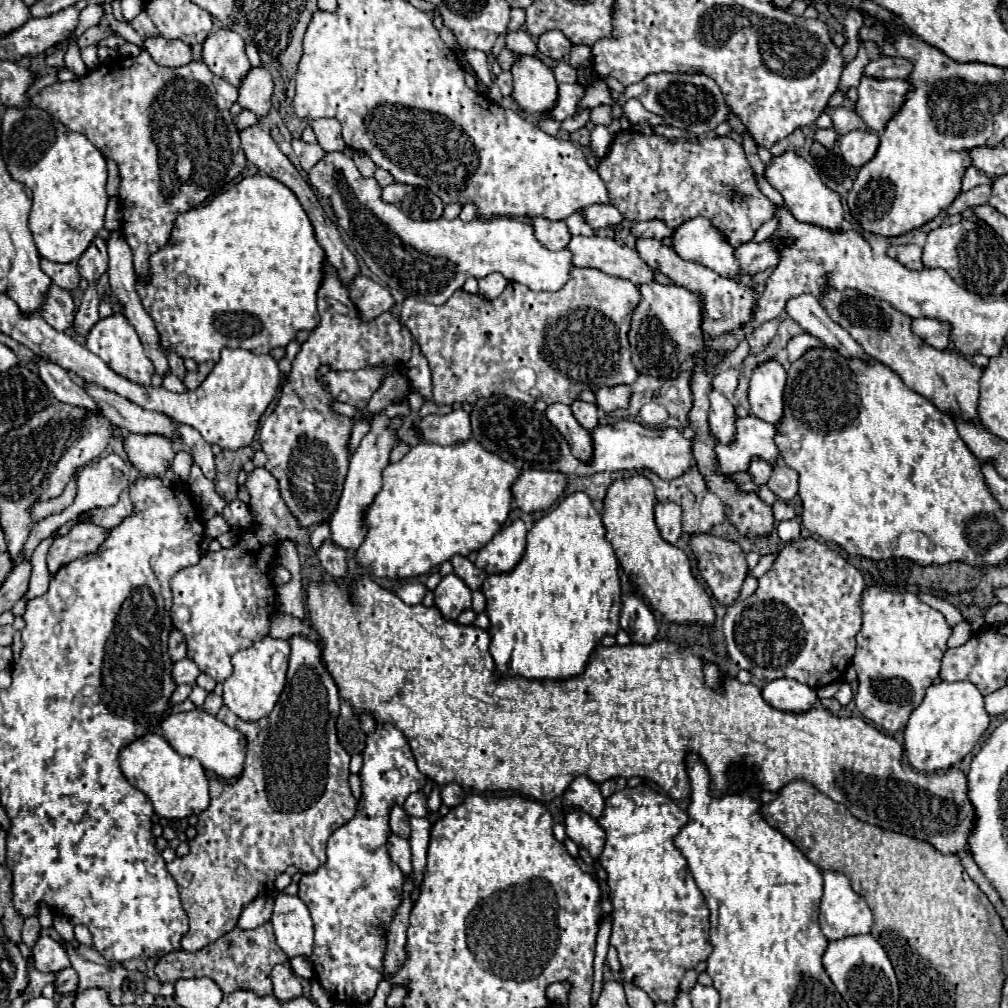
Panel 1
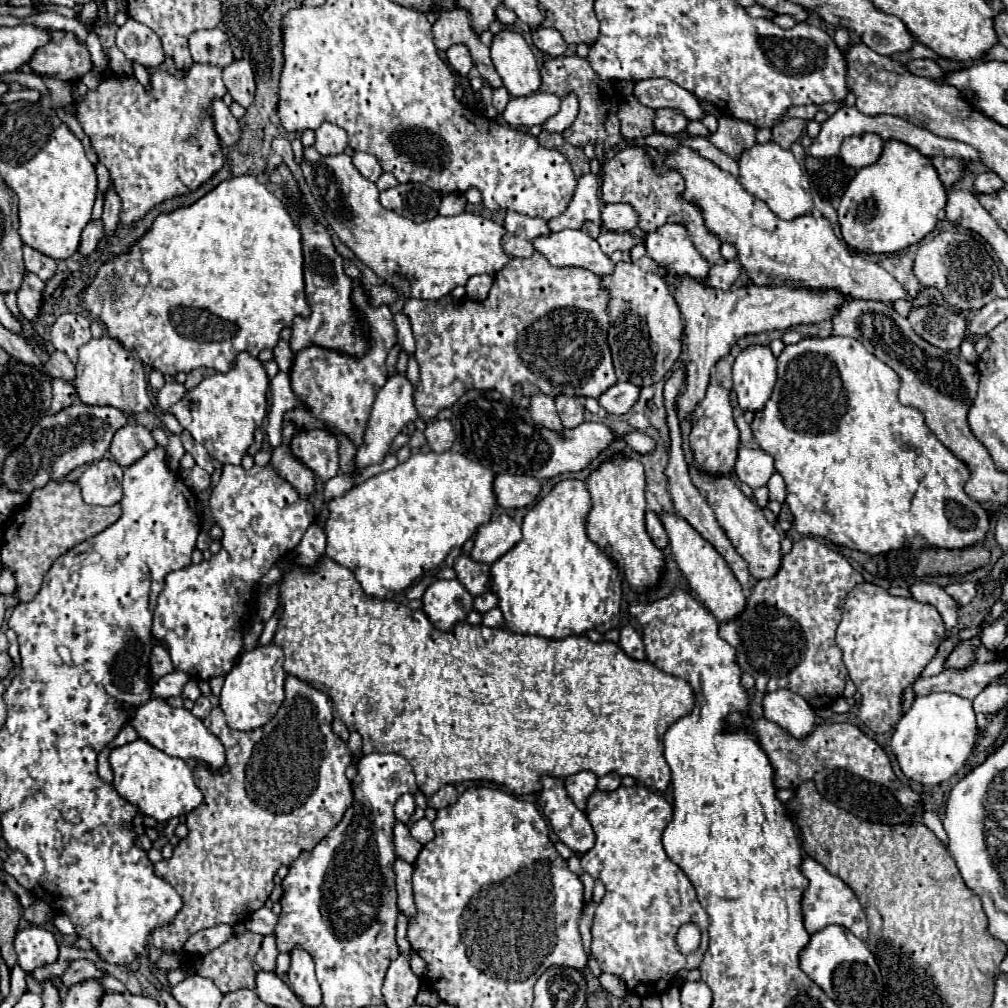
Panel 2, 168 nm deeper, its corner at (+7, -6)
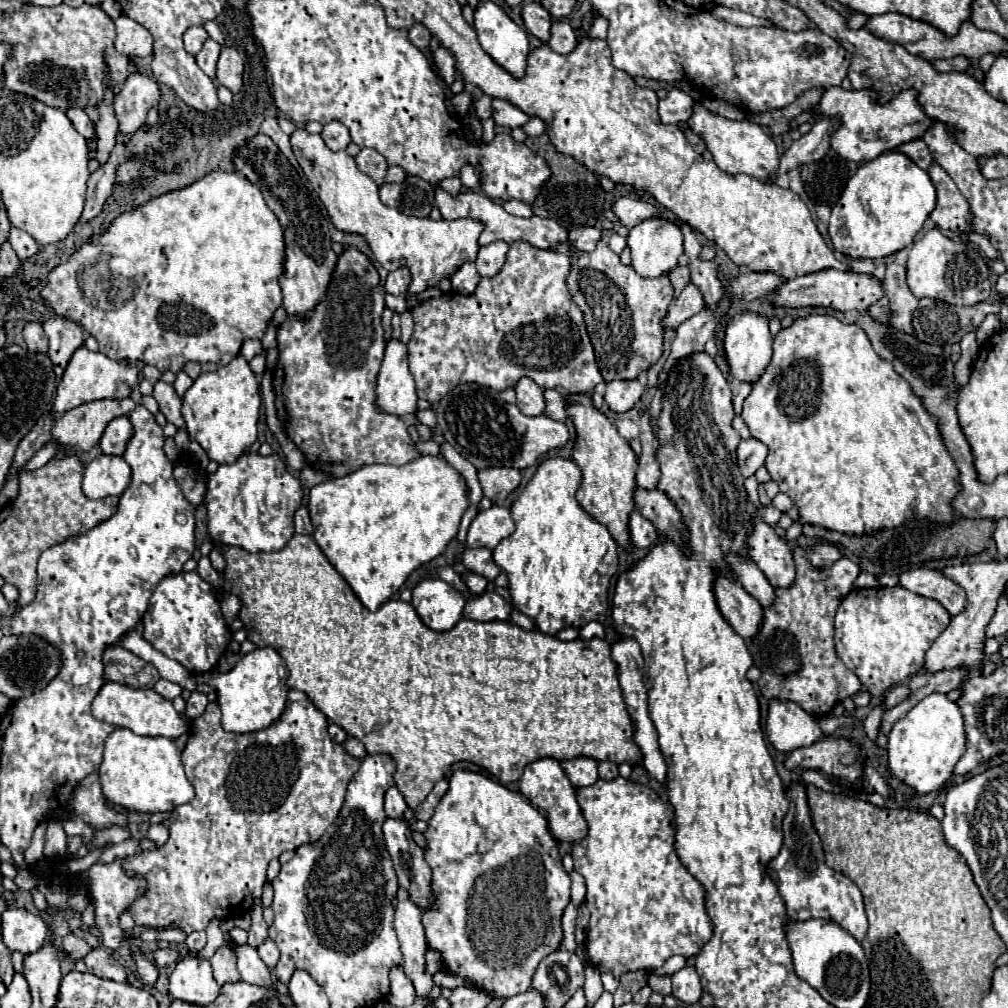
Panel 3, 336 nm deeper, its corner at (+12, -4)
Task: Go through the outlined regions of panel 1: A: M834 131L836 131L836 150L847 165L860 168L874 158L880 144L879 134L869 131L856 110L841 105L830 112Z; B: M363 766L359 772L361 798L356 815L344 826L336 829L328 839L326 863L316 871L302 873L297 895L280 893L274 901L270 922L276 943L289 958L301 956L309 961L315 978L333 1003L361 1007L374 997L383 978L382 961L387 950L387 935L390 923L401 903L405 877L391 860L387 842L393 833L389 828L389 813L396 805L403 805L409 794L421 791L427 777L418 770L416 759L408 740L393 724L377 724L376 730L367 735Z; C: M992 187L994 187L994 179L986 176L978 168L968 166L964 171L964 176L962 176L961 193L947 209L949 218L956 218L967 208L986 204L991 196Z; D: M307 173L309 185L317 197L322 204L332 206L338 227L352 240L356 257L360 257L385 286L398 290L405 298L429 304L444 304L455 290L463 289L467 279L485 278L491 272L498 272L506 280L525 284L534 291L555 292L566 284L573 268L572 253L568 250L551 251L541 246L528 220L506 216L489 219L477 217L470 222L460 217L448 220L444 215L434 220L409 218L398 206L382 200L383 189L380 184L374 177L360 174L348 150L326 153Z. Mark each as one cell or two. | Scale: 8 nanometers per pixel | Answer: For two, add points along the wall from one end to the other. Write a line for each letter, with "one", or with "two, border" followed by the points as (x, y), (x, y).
A: two, border (868, 131), (851, 130), (838, 137)
B: two, border (297, 895), (307, 907), (313, 925), (314, 940), (310, 957), (312, 967)
C: two, border (993, 183), (982, 183), (966, 191), (961, 191)
D: one

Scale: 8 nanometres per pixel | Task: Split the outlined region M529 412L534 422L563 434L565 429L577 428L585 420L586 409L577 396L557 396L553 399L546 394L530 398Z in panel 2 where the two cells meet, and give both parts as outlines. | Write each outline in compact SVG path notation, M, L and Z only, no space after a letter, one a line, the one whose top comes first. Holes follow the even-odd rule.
M536 394L536 396L530 398L528 410L537 424L541 424L541 426L545 426L545 428L549 428L557 434L565 432L553 398L546 396L546 394Z
M557 396L554 399L565 429L577 428L585 420L586 409L577 396Z

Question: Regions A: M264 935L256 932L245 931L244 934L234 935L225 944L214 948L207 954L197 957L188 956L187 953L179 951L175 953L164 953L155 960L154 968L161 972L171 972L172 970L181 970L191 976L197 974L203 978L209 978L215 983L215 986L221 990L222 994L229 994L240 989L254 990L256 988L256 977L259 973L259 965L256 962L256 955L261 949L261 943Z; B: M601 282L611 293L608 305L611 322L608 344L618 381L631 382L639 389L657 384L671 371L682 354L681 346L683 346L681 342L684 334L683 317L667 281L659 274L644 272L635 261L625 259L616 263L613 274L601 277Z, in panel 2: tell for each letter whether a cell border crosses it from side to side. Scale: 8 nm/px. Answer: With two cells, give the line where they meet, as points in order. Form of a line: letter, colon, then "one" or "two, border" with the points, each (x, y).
A: one
B: one

